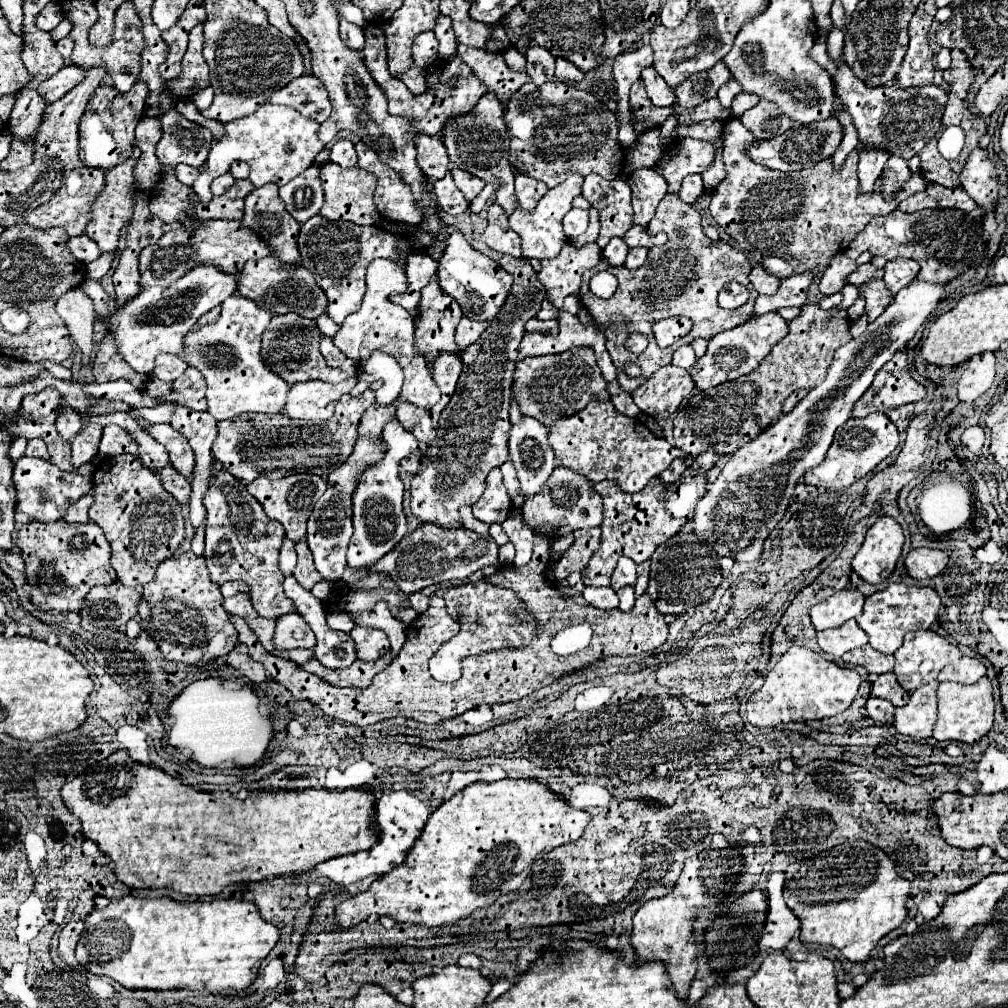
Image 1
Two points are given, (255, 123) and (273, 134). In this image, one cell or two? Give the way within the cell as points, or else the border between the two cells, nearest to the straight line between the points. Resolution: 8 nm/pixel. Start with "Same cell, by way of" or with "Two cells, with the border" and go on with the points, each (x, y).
Same cell, by way of (263, 132)

